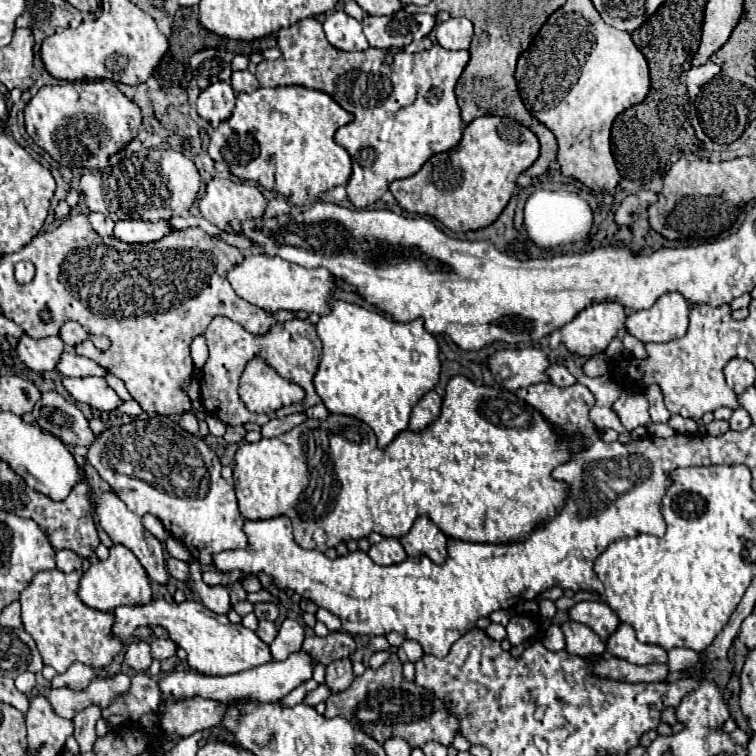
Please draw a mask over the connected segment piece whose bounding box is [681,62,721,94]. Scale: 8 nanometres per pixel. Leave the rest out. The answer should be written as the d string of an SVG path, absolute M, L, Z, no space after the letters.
M707 62L707 64L699 66L699 68L691 68L691 70L683 72L683 74L681 74L681 82L687 86L687 90L689 90L691 94L697 94L697 92L701 90L701 86L703 86L705 82L709 82L719 70L721 70L721 68L719 68L717 64Z

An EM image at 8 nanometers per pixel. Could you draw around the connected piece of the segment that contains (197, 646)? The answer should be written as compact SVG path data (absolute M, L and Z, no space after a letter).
M159 598L159 600L151 600L145 606L119 606L115 608L113 614L115 614L115 622L111 632L121 640L131 638L137 626L163 626L169 638L187 652L189 666L201 674L225 676L225 674L251 670L271 660L269 646L253 630L247 630L243 624L231 624L225 614L211 612L199 600L169 604L163 598Z

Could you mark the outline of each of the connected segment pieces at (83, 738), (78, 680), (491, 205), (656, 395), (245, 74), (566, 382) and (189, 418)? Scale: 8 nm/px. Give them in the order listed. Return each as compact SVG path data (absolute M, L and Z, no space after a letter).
M89 706L73 718L73 722L75 722L75 734L73 736L75 736L81 752L93 750L93 744L97 740L95 722L99 716L101 716L101 710L97 706Z
M73 664L65 674L57 674L51 680L51 688L71 688L71 690L81 690L93 676L109 676L103 668L85 668L85 664Z
M481 116L465 126L463 138L457 144L457 148L431 156L417 174L403 180L395 180L389 186L389 190L399 202L399 206L409 214L423 214L435 218L451 232L479 230L497 220L497 216L503 212L503 208L507 206L509 198L515 192L517 176L525 172L537 160L537 156L539 156L539 140L529 128L525 128L513 118Z
M653 384L653 388L646 390L645 395L647 400L649 400L649 414L651 414L651 420L653 420L653 422L663 422L663 424L667 424L669 418L671 418L671 414L669 414L669 410L667 410L665 404L663 404L661 390Z
M249 70L233 72L231 80L233 80L233 90L235 90L235 92L253 92L253 90L259 88L257 78L255 78Z
M553 364L551 368L547 368L547 376L549 376L549 382L555 384L555 386L571 386L571 384L577 382L569 374L569 370L565 366L559 366L559 364Z
M185 412L181 416L181 420L179 420L179 426L189 434L197 434L197 418L195 418L195 414L193 412Z

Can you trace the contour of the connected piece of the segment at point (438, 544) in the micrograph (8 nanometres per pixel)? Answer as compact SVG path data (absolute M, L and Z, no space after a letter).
M425 516L417 518L407 536L401 538L409 556L427 556L435 564L443 564L447 558L448 538Z

